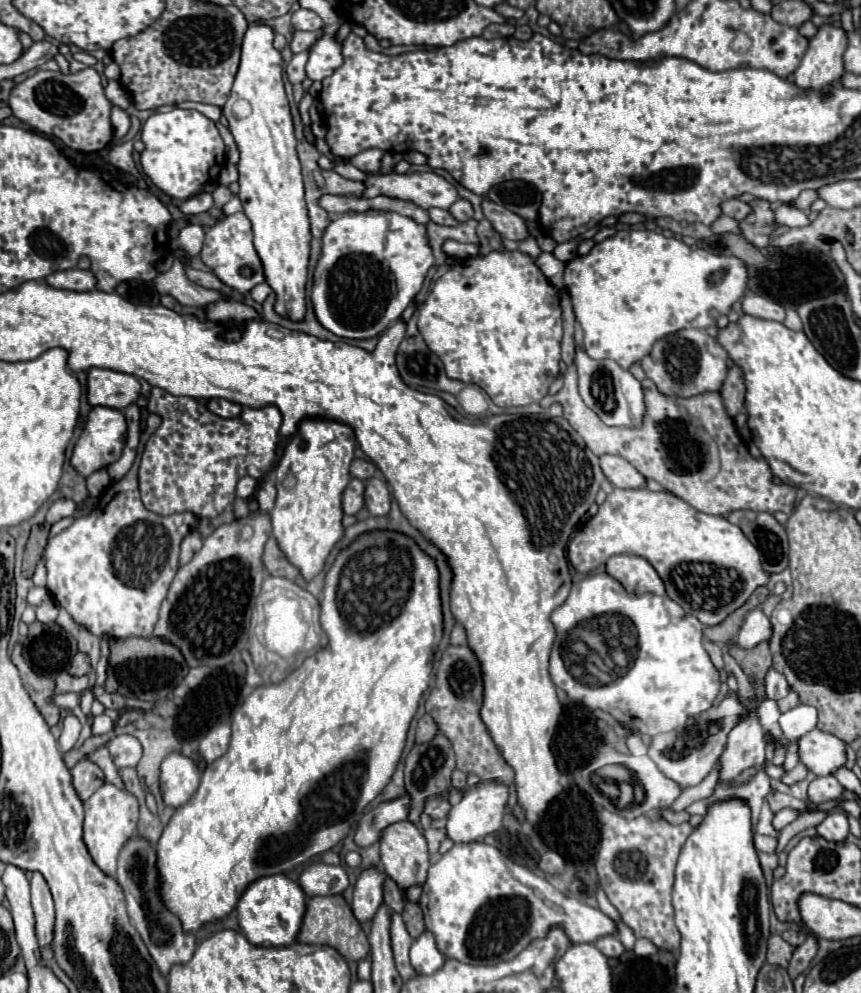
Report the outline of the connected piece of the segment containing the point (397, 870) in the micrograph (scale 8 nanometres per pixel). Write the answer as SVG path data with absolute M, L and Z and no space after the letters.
M409 820L387 826L381 834L381 864L403 890L423 884L431 866L423 832Z

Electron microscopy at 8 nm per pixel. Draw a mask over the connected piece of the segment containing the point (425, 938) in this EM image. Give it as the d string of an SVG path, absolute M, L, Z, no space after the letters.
M423 932L413 942L411 952L409 952L409 958L411 958L411 966L415 968L417 974L433 974L445 962L445 956L437 950L435 938L433 938L431 932Z

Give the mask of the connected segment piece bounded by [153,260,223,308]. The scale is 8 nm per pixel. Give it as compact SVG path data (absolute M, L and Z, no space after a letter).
M175 260L169 270L159 272L153 284L161 296L169 294L175 300L179 300L183 306L193 306L193 308L199 308L199 306L205 306L209 302L223 298L219 292L201 288L199 284L191 282L185 274L185 266L179 260Z

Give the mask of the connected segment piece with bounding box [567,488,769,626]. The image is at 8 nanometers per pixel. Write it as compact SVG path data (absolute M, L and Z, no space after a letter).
M615 488L607 500L599 506L597 516L589 518L583 530L577 530L567 544L567 560L577 572L591 572L605 564L615 554L635 554L645 558L661 576L667 596L683 606L689 614L695 614L701 624L715 626L723 622L733 610L743 606L757 586L769 582L769 574L761 568L759 552L745 538L739 526L731 524L723 516L711 516L695 510L687 502L669 492L651 492L651 490L623 490Z

